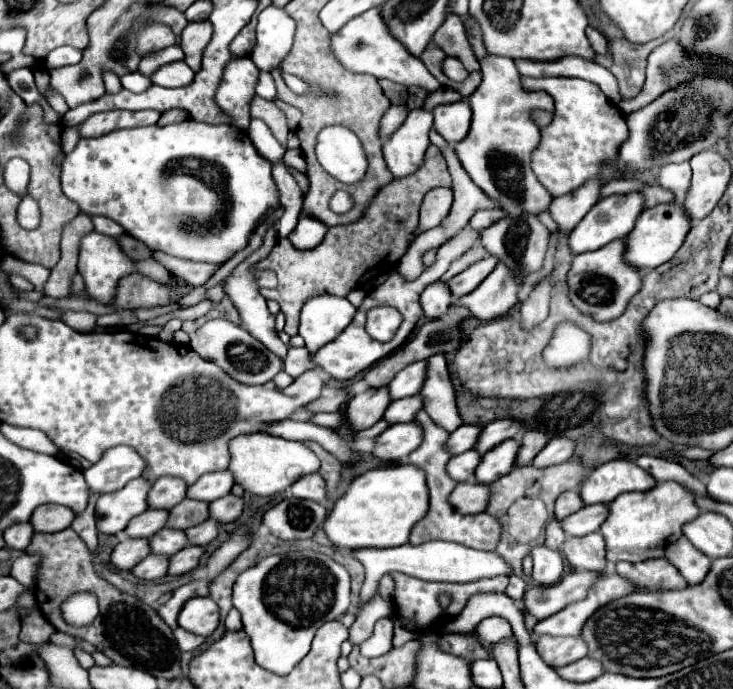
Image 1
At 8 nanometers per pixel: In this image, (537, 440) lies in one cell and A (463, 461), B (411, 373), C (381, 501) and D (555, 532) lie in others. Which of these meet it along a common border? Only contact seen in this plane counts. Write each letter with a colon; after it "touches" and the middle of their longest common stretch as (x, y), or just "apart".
A: apart
B: apart
C: apart
D: apart

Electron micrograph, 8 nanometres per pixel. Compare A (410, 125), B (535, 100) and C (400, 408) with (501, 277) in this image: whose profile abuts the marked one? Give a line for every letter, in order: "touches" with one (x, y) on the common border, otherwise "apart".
A: apart
B: touches (511, 270)
C: apart

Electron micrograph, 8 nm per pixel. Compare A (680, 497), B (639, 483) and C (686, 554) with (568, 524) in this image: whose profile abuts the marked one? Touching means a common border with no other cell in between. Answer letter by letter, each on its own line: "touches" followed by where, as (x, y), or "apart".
A: touches (605, 519)
B: touches (596, 503)
C: apart

